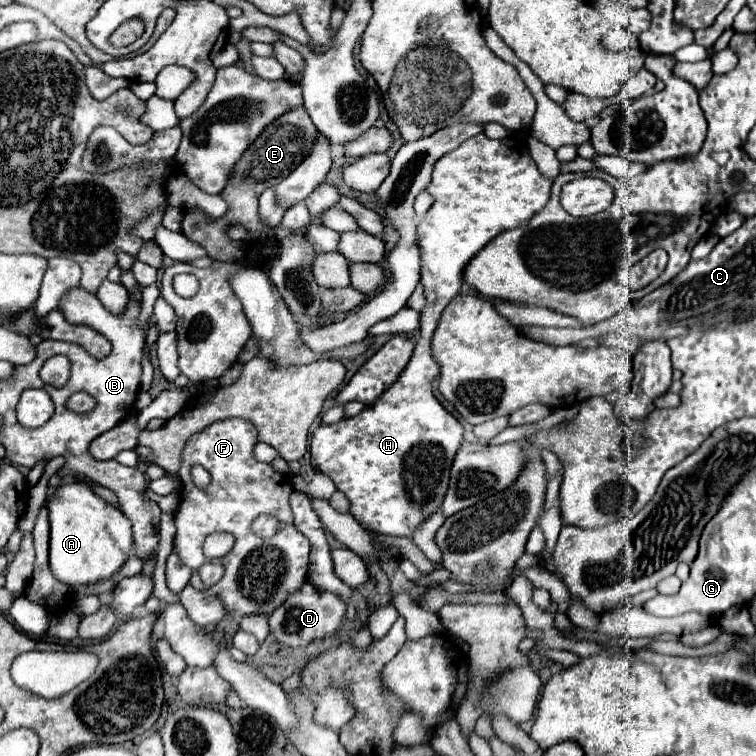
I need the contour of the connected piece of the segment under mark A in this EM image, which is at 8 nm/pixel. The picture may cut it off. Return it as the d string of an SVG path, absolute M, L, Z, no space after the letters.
M66 482L54 492L46 508L50 514L50 570L60 582L74 584L74 586L90 586L90 584L110 580L120 572L122 564L126 564L130 556L132 524L116 506L96 496L82 482Z

